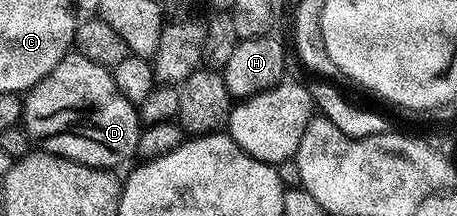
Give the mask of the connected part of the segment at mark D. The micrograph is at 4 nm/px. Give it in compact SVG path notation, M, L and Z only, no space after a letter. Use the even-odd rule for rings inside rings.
M78 53L67 54L43 80L26 92L21 126L38 150L104 169L118 168L118 163L135 155L141 130L137 107L118 91L112 72Z

